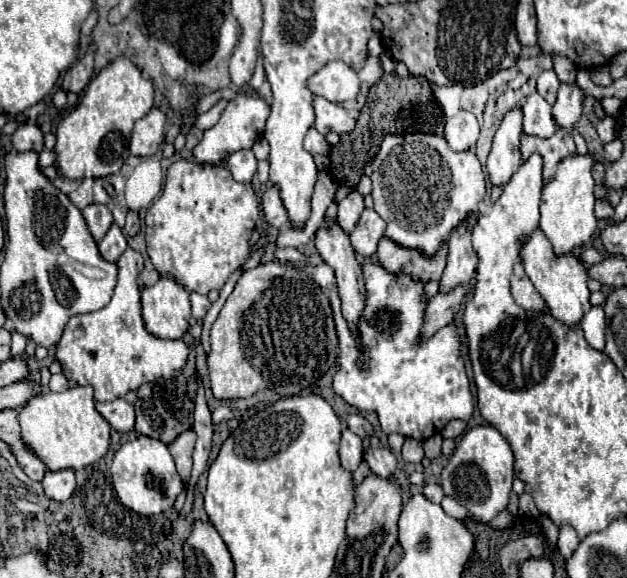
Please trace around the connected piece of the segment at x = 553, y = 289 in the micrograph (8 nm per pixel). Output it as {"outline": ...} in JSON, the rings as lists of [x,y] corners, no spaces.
{"outline":[[[537,230],[523,246],[521,250],[521,260],[525,266],[525,272],[529,276],[529,280],[533,282],[533,286],[537,288],[537,292],[543,296],[549,314],[555,316],[555,320],[559,320],[561,324],[567,324],[569,328],[579,326],[581,318],[589,312],[591,304],[589,304],[589,288],[587,288],[587,270],[581,264],[581,260],[573,258],[571,254],[565,256],[555,256],[551,250],[549,240],[543,236],[541,230]]]}

